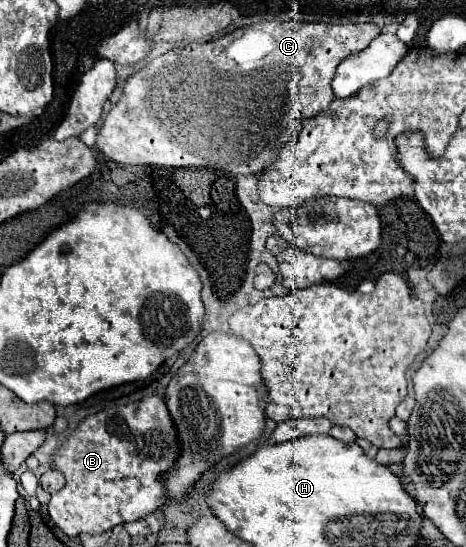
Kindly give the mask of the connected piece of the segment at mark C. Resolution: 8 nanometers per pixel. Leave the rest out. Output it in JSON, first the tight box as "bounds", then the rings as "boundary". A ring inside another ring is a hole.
{"bounds":[96,22,380,174],"boundary":[[[260,22],[238,28],[210,42],[194,42],[148,60],[132,74],[120,100],[104,118],[96,148],[118,164],[146,164],[168,168],[222,168],[232,174],[258,174],[300,132],[302,120],[328,108],[334,100],[330,82],[336,66],[350,54],[364,50],[380,28],[366,24]]]}

